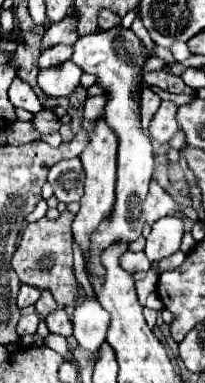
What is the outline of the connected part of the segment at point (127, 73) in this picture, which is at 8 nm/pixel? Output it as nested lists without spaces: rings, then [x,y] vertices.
[[[121,25],[91,33],[85,37],[79,37],[79,41],[73,45],[73,57],[71,57],[85,73],[93,73],[99,77],[97,83],[101,83],[107,89],[107,105],[103,119],[107,125],[117,133],[119,139],[119,159],[117,159],[117,183],[115,183],[115,205],[109,217],[95,229],[89,241],[89,255],[85,257],[85,273],[95,275],[97,279],[105,277],[105,269],[101,265],[101,253],[111,247],[113,243],[127,243],[131,245],[135,239],[141,237],[143,231],[143,201],[147,197],[147,189],[153,175],[153,145],[151,139],[145,135],[141,127],[141,115],[139,115],[139,103],[131,97],[131,91],[141,85],[139,71],[145,63],[145,57],[141,53],[141,39],[131,31],[123,29]]]

